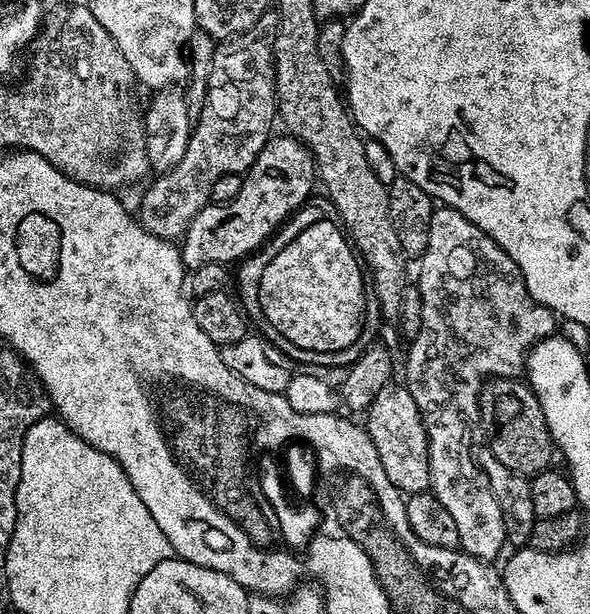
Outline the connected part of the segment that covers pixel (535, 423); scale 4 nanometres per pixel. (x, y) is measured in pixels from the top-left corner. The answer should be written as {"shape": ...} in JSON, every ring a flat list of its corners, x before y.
{"shape":[[489,378,484,381,484,386,480,390,480,428,483,439,484,436,488,439,487,451,491,452,494,458,498,458,502,466,514,470,514,474,531,478,553,463,554,445,538,398,527,383,519,384,520,382,516,378]]}

